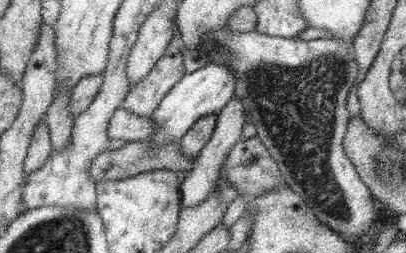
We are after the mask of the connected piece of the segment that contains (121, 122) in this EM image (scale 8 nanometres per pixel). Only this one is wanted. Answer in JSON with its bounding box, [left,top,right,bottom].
[106,106,158,141]

